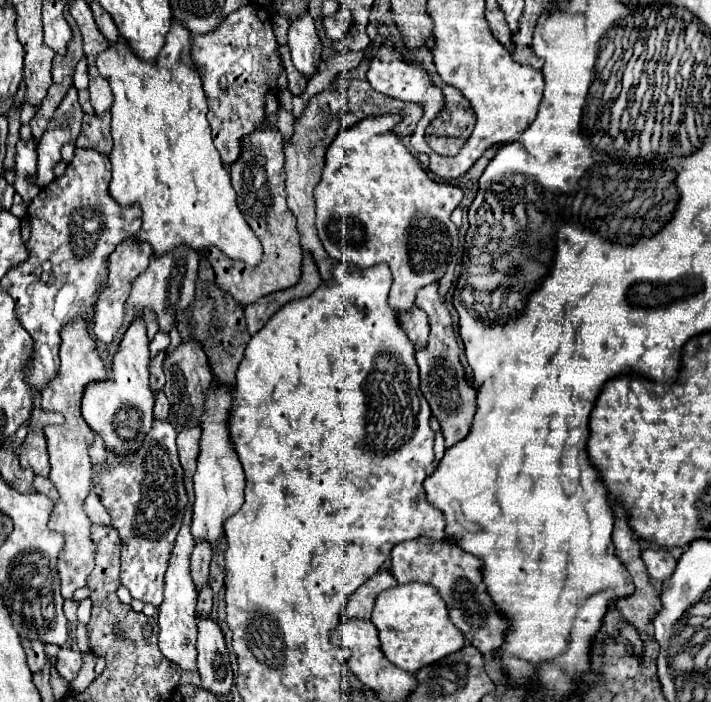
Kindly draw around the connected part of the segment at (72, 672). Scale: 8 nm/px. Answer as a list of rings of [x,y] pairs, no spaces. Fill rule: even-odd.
[[[60,648],[58,650],[58,656],[56,656],[56,670],[58,674],[66,680],[66,682],[72,682],[80,670],[80,664],[82,664],[82,658],[80,658],[80,652],[72,650],[72,648]]]

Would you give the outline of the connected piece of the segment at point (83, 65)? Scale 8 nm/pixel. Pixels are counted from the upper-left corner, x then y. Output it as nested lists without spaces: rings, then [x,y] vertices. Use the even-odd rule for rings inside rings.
[[[84,58],[74,68],[74,86],[78,90],[84,90],[88,86],[88,62]]]

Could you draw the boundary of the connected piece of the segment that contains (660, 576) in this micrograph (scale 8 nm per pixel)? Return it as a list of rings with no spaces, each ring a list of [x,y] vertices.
[[[644,550],[642,560],[646,564],[648,576],[656,580],[666,580],[676,568],[676,560],[668,550]]]

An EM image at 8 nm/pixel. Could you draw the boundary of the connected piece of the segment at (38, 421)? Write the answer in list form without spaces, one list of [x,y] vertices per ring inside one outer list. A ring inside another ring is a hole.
[[[40,406],[34,408],[32,418],[28,422],[28,434],[26,440],[18,452],[22,466],[32,468],[34,474],[48,476],[50,472],[50,462],[48,462],[48,450],[46,450],[46,440],[42,428],[48,424],[62,424],[64,418],[60,412],[44,412]]]

